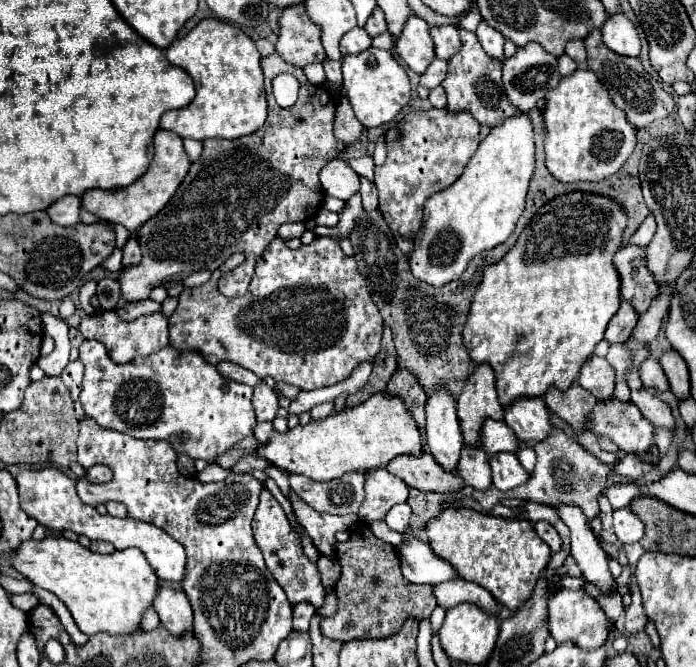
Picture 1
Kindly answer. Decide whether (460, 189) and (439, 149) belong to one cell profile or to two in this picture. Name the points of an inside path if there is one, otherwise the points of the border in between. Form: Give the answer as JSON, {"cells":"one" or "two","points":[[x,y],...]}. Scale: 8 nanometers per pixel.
{"cells":"two","points":[[413,241],[419,230],[421,230],[425,202],[433,194],[451,186],[461,176],[467,162],[475,155],[480,143]]}

